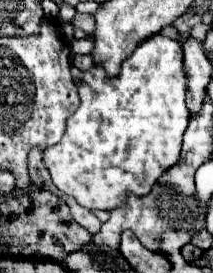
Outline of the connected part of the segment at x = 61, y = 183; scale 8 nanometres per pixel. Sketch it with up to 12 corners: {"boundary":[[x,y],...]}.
{"boundary":[[181,43],[77,75],[43,151],[87,209],[151,193],[189,125]]}

